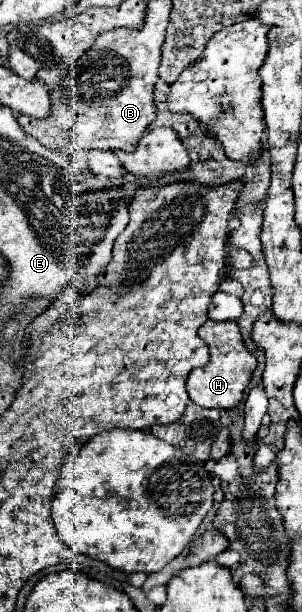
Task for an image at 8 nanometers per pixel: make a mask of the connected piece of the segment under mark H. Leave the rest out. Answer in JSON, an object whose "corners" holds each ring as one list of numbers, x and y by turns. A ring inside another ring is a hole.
{"corners":[[208,320,200,326,198,336,208,344,210,348,210,362,204,368,194,368,188,374,188,394,194,404,200,404,204,408,216,408,216,410,230,410,238,406,238,402,244,396,244,388,250,384,252,372,256,368,256,358,246,350,242,334,238,330,236,322,214,322]]}

